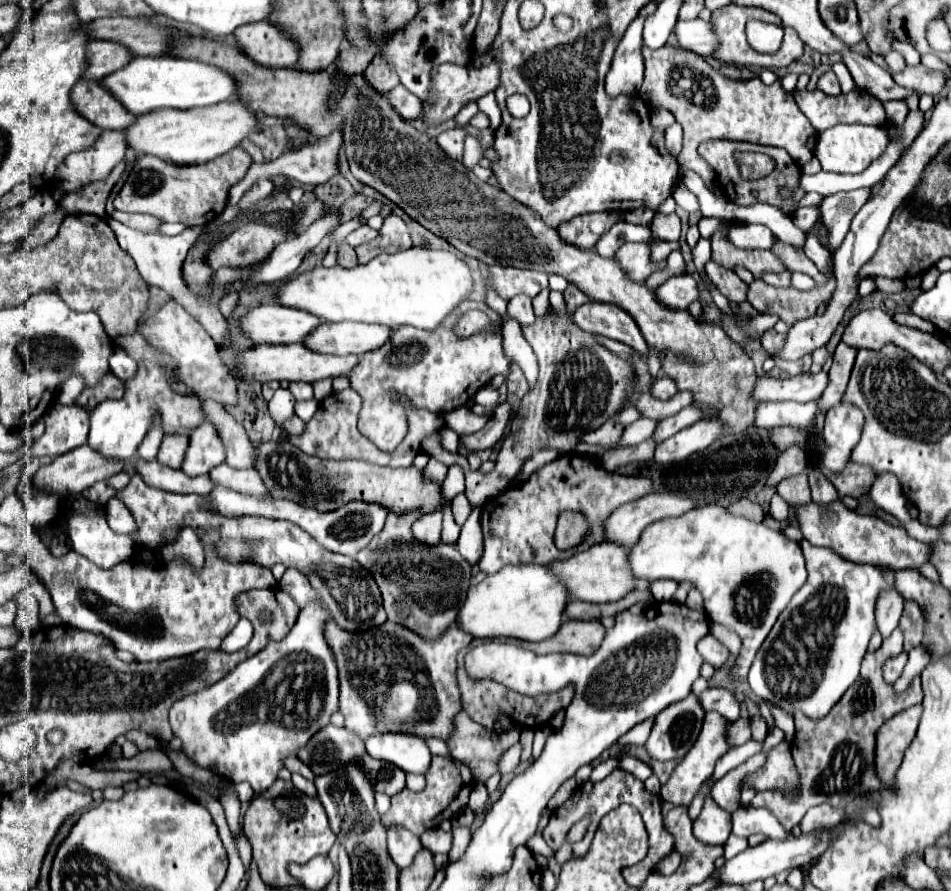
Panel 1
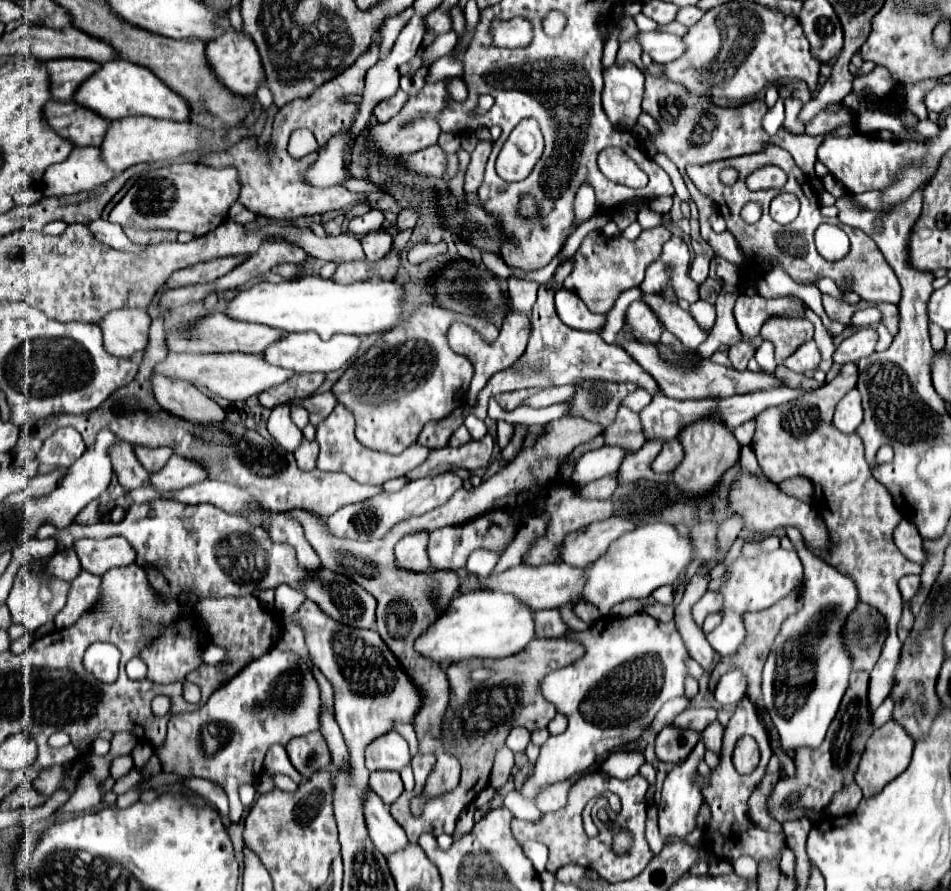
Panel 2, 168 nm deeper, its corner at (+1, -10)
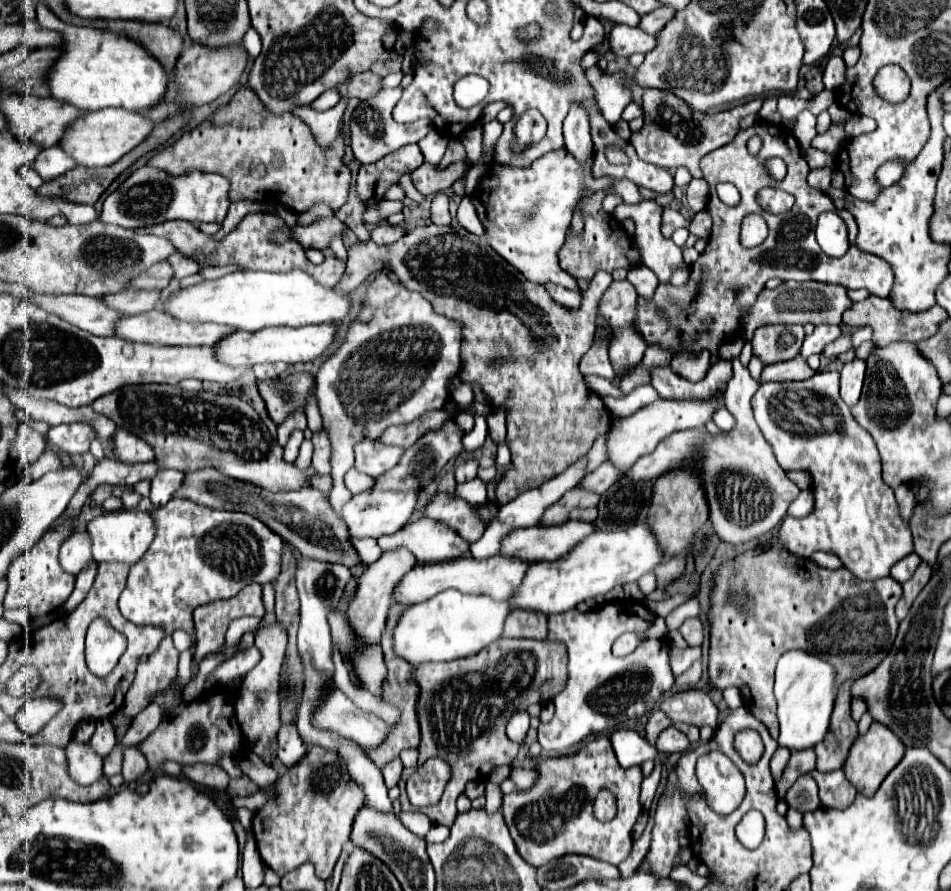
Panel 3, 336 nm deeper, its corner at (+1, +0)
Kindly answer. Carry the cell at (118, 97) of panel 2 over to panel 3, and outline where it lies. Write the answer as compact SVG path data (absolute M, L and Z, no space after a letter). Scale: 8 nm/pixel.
M41 2L37 4L37 22L63 38L59 46L63 58L59 58L59 64L55 62L55 70L51 70L51 98L71 102L83 112L123 108L139 114L163 98L167 90L167 72L157 58L151 58L151 54L139 46L139 42L131 42L131 38L123 38L123 34L111 34L111 30L65 24Z

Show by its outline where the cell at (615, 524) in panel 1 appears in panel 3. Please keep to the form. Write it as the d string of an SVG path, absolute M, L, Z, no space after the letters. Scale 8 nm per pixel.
M569 520L561 526L533 526L511 530L511 534L503 536L499 556L523 558L527 562L555 560L567 554L593 530L593 524L581 520Z

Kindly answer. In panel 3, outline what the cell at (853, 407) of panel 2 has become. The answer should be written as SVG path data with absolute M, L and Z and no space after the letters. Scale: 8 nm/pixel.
M851 360L841 370L841 398L847 402L847 406L853 406L859 400L863 380L865 380L867 364L865 360Z

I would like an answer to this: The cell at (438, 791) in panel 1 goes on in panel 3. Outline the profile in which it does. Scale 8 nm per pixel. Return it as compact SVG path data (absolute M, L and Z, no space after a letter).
M499 638L469 658L419 664L411 680L419 686L419 764L429 758L441 758L451 768L451 780L435 806L415 808L406 792L406 781L415 768L404 768L398 783L401 806L403 810L421 810L433 824L451 826L457 816L455 800L463 794L465 784L469 780L485 780L493 766L511 764L515 760L519 746L511 746L511 740L507 740L507 720L533 702L545 704L567 684L567 650L563 644L549 640Z

